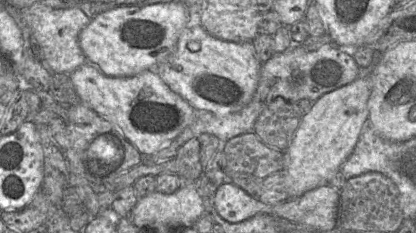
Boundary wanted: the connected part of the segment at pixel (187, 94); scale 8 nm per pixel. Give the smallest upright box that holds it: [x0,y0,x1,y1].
[156,25,261,115]

